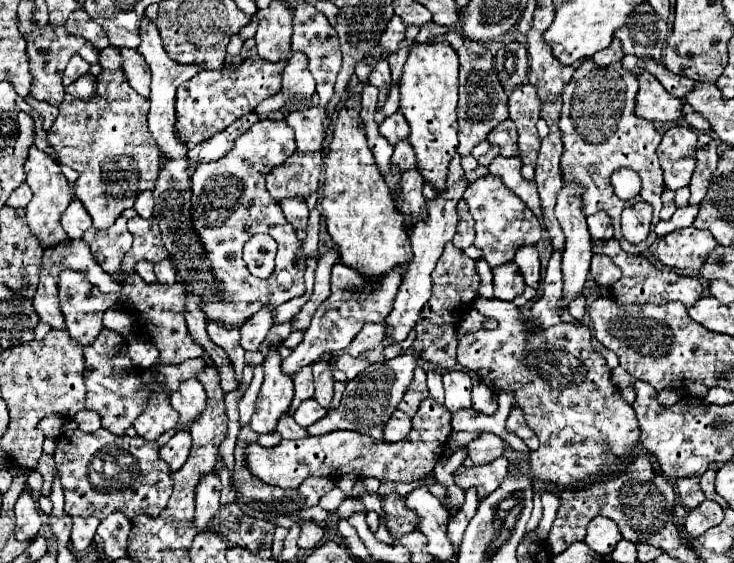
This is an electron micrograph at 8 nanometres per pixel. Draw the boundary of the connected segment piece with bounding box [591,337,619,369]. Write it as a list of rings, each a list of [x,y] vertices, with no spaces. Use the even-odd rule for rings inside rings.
[[[592,337],[591,341],[592,341],[594,350],[601,353],[605,357],[606,362],[610,367],[610,369],[614,369],[619,365],[619,358],[614,352],[602,346],[594,337]],[[595,345],[597,345],[597,347],[595,347]]]

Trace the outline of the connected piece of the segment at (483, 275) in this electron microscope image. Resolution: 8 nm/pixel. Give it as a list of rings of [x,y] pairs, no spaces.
[[[482,258],[476,260],[476,270],[480,274],[480,296],[490,298],[492,294],[492,268],[488,266],[488,262],[484,262]]]

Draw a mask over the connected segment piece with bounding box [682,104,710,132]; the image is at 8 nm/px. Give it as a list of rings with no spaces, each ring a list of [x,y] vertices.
[[[684,104],[682,106],[682,114],[684,114],[684,122],[690,126],[690,128],[694,128],[694,130],[700,130],[700,132],[706,132],[706,130],[710,130],[710,126],[708,126],[708,122],[696,112],[696,110],[692,110],[692,106],[688,106],[688,104]]]

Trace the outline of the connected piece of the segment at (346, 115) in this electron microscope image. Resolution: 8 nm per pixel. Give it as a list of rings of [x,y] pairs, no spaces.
[[[350,94],[336,114],[330,148],[324,158],[324,186],[320,198],[328,234],[338,246],[340,260],[360,270],[366,278],[378,278],[394,266],[406,266],[412,258],[404,220],[394,206],[394,198],[384,186],[384,178],[372,162],[360,122],[360,94]]]

